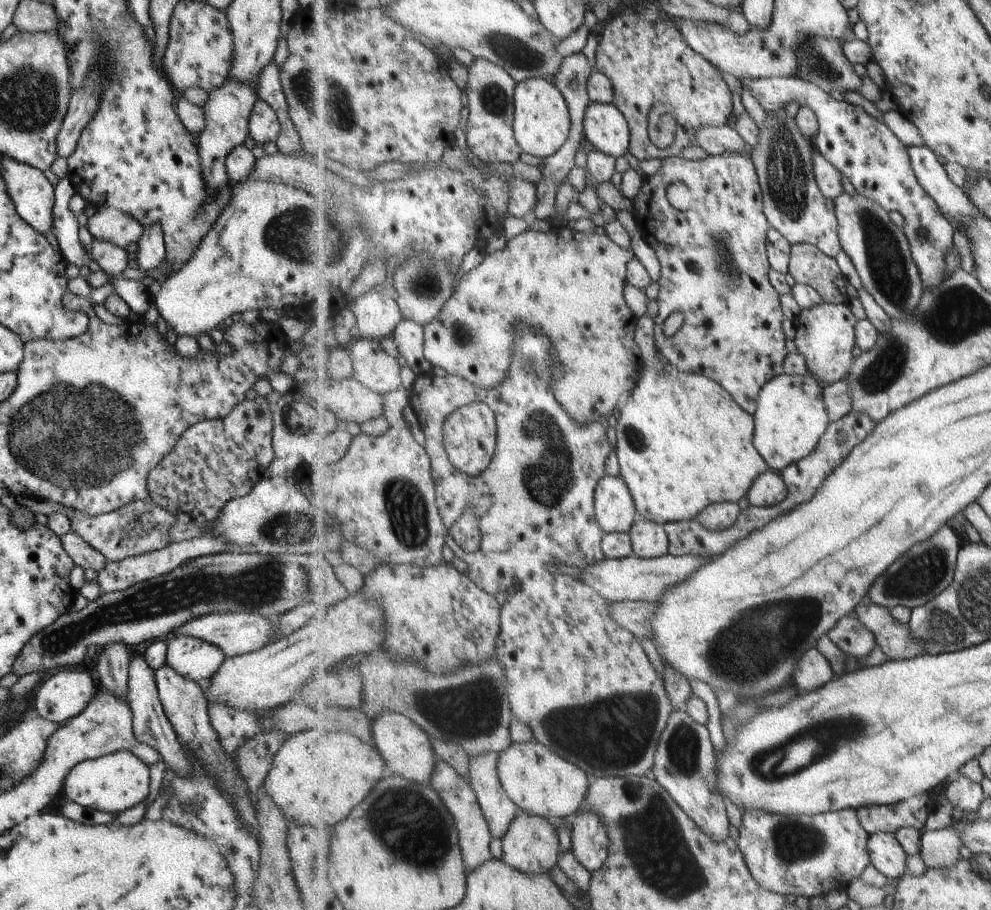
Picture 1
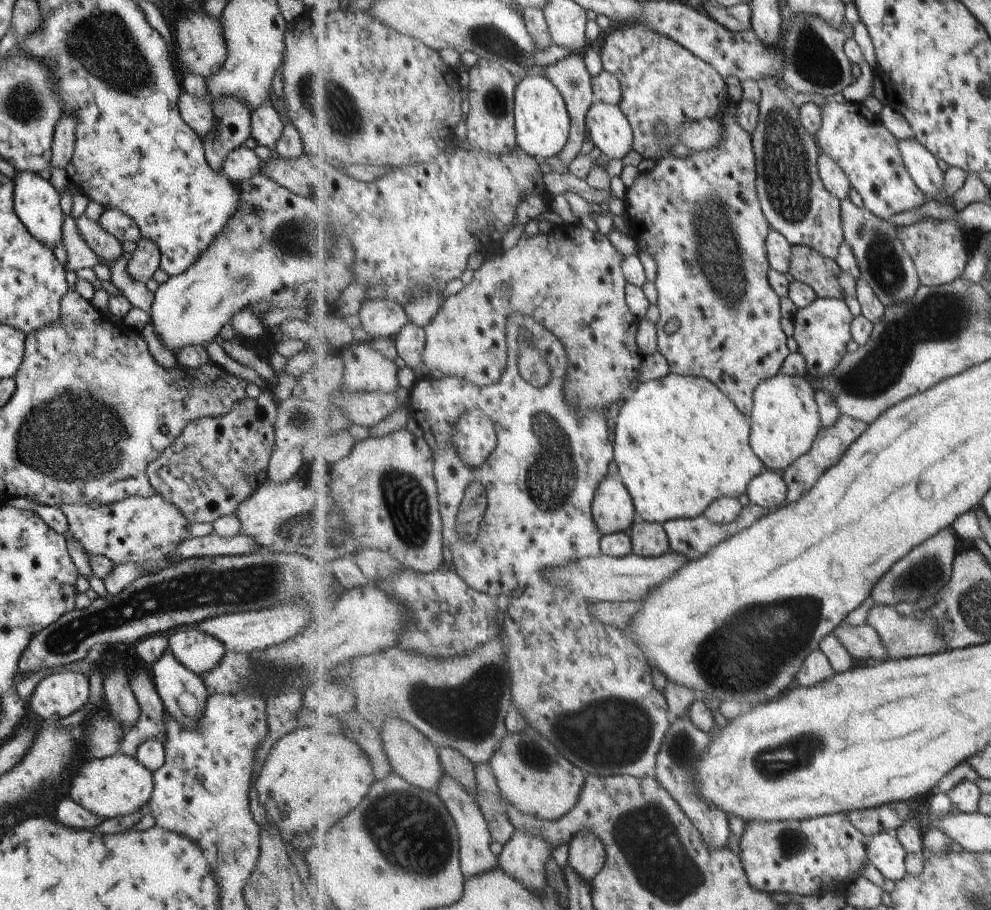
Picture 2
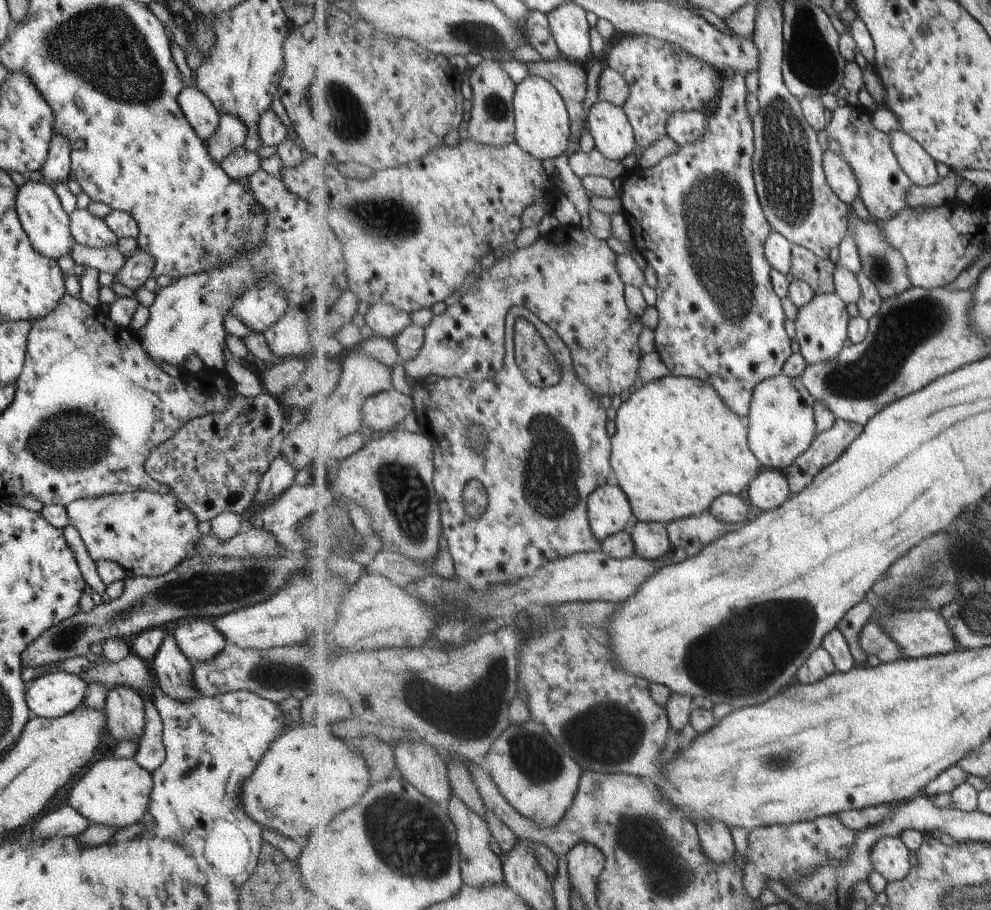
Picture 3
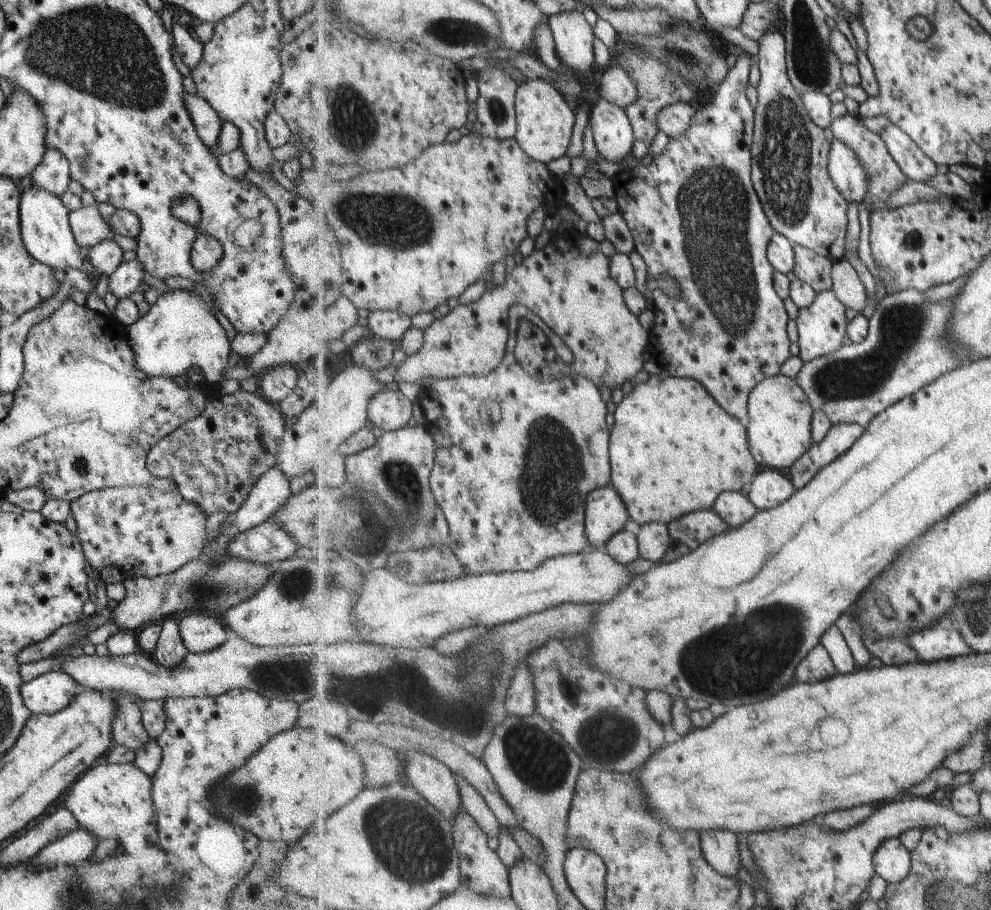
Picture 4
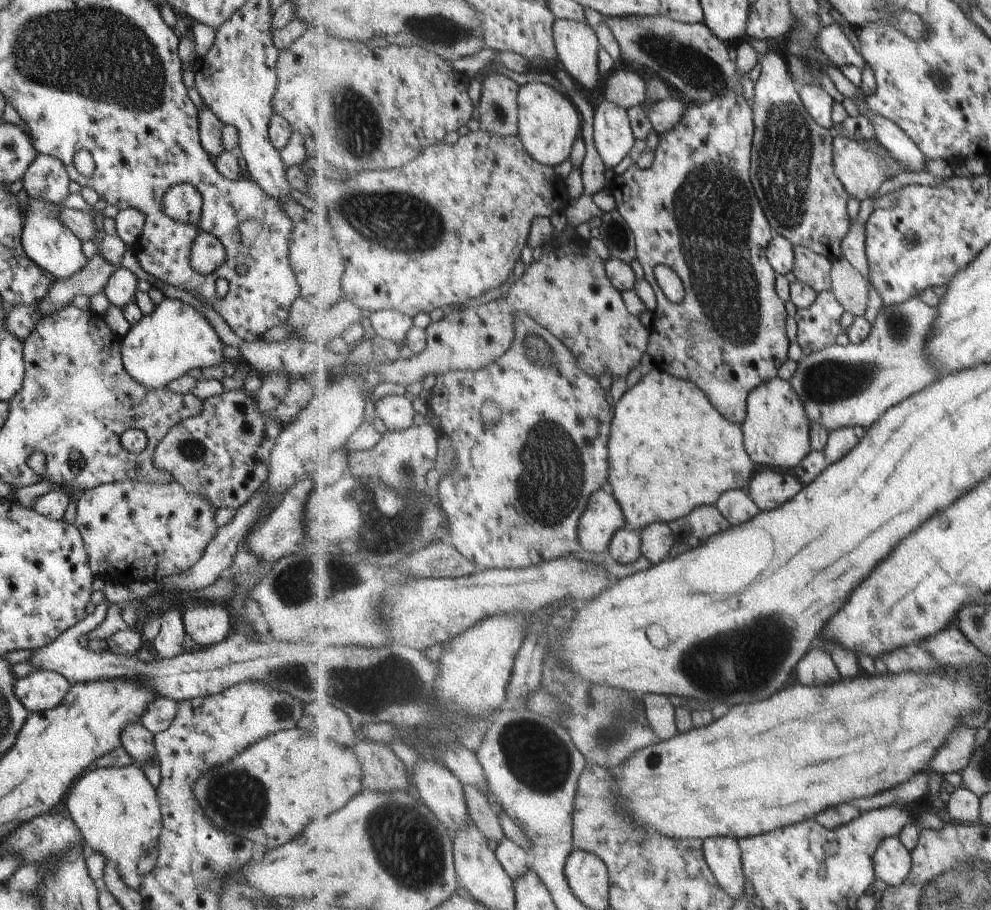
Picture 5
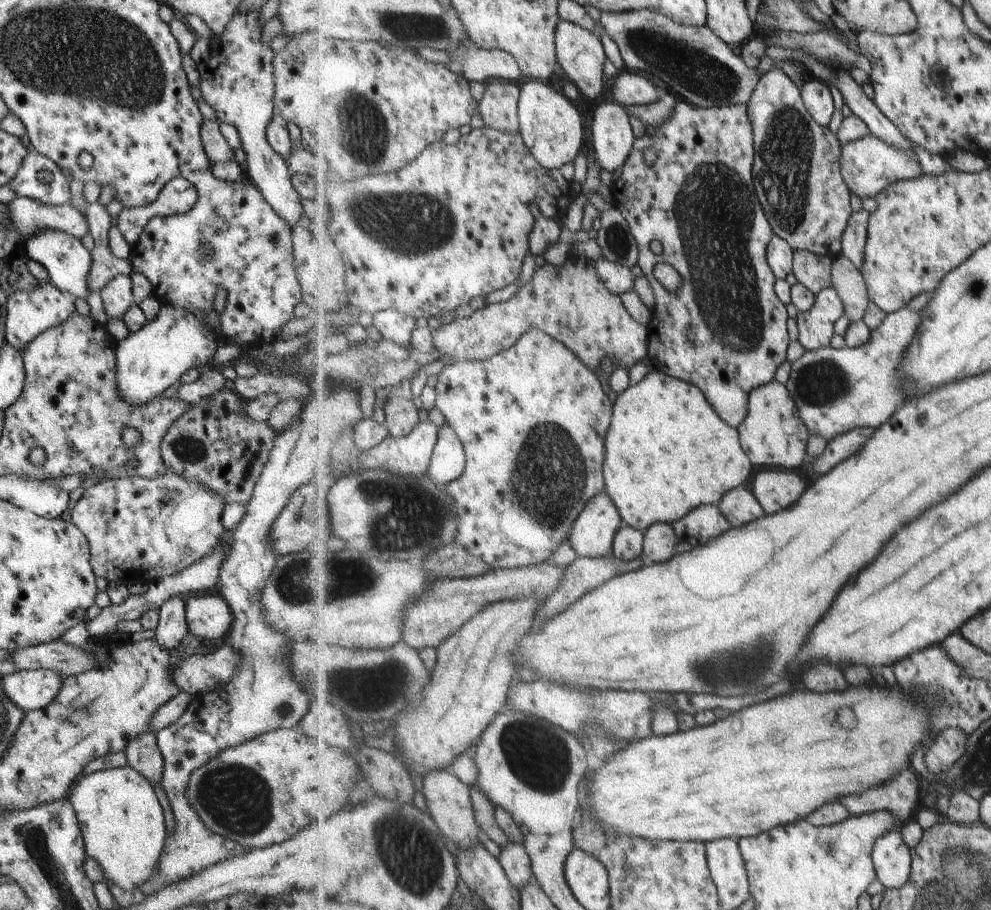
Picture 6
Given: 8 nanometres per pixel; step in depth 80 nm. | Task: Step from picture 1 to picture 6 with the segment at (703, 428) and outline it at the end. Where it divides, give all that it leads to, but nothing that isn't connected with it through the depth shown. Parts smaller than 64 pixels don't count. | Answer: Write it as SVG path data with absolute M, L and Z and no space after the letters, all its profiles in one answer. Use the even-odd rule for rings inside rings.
M656 369L647 373L639 383L618 394L605 450L605 491L617 506L624 526L643 532L657 523L671 525L678 522L703 504L720 504L727 492L748 485L753 473L754 464L742 448L738 428L722 420L695 384Z

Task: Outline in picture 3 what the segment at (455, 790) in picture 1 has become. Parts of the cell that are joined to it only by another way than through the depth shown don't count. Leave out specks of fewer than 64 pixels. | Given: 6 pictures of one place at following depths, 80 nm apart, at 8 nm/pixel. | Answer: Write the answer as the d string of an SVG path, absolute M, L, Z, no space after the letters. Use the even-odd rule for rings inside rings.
M453 794L451 802L447 805L451 821L456 827L457 842L460 850L460 863L464 884L475 888L483 888L489 884L505 884L506 871L504 860L491 850L491 830L486 820L473 810L459 796Z

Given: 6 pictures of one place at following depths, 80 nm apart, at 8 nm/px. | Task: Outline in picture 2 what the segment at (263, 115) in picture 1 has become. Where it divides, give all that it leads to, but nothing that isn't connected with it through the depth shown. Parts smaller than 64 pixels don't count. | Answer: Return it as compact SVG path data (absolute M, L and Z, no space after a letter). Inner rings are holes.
M269 102L250 112L250 138L255 140L256 145L265 146L267 149L274 148L282 132L281 120Z

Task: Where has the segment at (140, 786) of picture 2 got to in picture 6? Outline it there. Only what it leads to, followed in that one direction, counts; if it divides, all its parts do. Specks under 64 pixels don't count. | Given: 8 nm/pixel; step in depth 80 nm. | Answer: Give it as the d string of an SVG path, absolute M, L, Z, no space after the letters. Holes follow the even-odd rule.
M129 767L113 768L109 770L99 770L87 776L80 777L67 794L69 804L73 806L76 823L79 828L83 852L85 856L94 859L100 867L103 880L113 882L121 890L127 892L137 892L143 882L151 878L159 862L159 854L163 850L167 832L164 826L163 811L157 797L153 792L153 787L145 778L139 776Z

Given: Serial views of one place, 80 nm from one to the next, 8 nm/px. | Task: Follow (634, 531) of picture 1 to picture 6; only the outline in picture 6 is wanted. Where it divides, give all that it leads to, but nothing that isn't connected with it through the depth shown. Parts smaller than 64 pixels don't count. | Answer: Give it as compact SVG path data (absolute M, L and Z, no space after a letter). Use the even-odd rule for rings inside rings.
M657 523L645 534L644 558L649 563L663 563L674 558L680 540L670 524Z

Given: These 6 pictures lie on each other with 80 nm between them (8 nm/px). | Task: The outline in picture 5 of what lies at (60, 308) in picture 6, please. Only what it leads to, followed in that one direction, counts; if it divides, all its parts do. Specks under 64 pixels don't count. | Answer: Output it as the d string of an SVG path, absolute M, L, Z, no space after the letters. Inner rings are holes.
M39 301L35 304L15 304L6 318L6 333L15 336L19 342L23 342L35 330L35 326L47 318L39 310Z

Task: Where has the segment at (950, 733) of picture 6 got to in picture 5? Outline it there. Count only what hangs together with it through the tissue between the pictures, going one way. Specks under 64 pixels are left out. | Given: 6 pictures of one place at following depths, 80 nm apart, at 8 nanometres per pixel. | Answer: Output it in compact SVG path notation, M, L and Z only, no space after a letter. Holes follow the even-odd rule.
M961 727L955 730L947 740L947 745L935 754L929 769L940 775L949 772L960 774L961 770L965 770L975 754L974 732L973 729Z

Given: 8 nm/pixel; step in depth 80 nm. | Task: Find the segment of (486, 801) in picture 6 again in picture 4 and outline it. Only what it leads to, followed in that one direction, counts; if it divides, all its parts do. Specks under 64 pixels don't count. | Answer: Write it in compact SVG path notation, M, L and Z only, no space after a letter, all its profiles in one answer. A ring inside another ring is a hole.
M456 775L455 782L459 786L459 798L461 798L463 809L479 822L479 826L485 830L487 837L499 838L502 825L489 808L485 798L463 776Z

